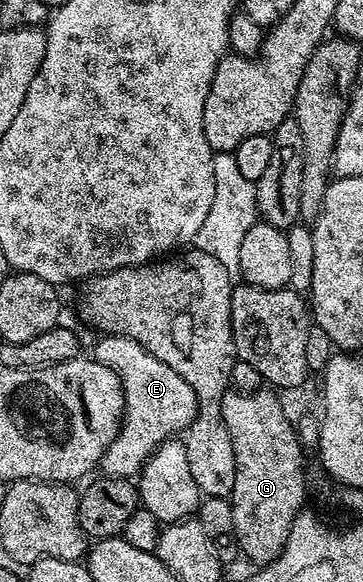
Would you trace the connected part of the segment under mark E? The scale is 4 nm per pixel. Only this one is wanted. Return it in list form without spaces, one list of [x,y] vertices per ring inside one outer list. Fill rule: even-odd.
[[[105,335],[94,345],[92,358],[107,365],[117,372],[121,379],[121,388],[125,394],[125,410],[121,417],[121,427],[107,451],[103,453],[99,464],[102,476],[110,479],[132,480],[140,475],[142,467],[164,443],[180,436],[186,427],[190,427],[193,418],[198,415],[199,408],[195,389],[171,369],[171,365],[163,365],[159,357],[147,353],[143,345],[134,339],[122,335]]]

